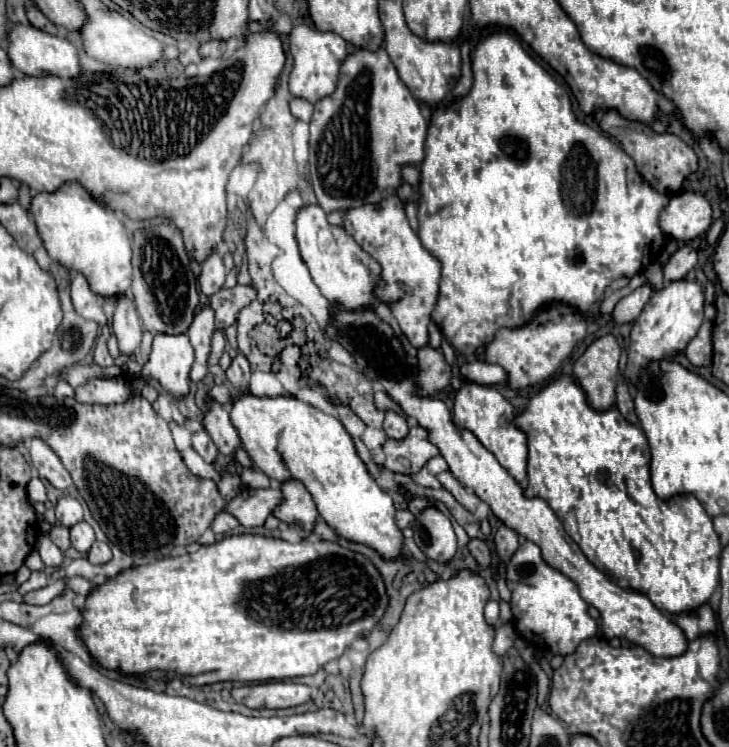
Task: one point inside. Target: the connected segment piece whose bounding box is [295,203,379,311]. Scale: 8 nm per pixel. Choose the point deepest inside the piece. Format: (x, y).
(344, 273)

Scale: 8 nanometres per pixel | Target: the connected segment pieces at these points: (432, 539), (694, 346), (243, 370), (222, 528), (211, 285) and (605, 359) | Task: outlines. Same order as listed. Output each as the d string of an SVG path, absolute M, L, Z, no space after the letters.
M425 507L411 523L417 547L437 563L447 563L457 551L457 539L451 519L437 507Z
M703 321L699 333L689 341L689 345L685 347L685 355L691 361L691 365L701 367L701 365L711 365L711 321Z
M239 353L237 357L233 357L231 367L227 369L227 379L241 393L241 391L247 391L247 387L249 387L249 375L251 375L249 361L243 353Z
M221 511L215 519L213 519L213 523L211 523L211 529L217 533L217 535L225 535L225 533L229 533L231 529L235 529L239 525L239 521L231 515L231 513L227 513L227 511Z
M213 249L211 255L201 263L201 275L199 275L199 287L201 291L211 297L215 291L219 291L225 283L225 267L219 253Z
M607 333L595 339L573 365L573 375L577 377L579 385L587 391L589 403L595 409L609 409L615 405L619 357L621 347L617 339L611 333Z

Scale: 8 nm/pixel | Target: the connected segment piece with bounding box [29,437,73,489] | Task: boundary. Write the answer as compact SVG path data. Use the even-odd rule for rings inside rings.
M31 439L29 455L33 465L37 467L39 475L45 477L53 487L57 489L69 489L73 485L69 471L63 467L61 459L55 455L55 451L43 441L43 439Z

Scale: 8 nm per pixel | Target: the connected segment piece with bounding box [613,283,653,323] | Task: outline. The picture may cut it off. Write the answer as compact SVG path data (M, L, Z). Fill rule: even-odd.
M649 283L641 285L639 289L635 289L633 293L629 293L627 297L623 297L615 309L613 309L613 319L617 323L629 323L629 321L635 321L639 317L639 313L643 311L645 303L649 301L653 293L653 287Z

